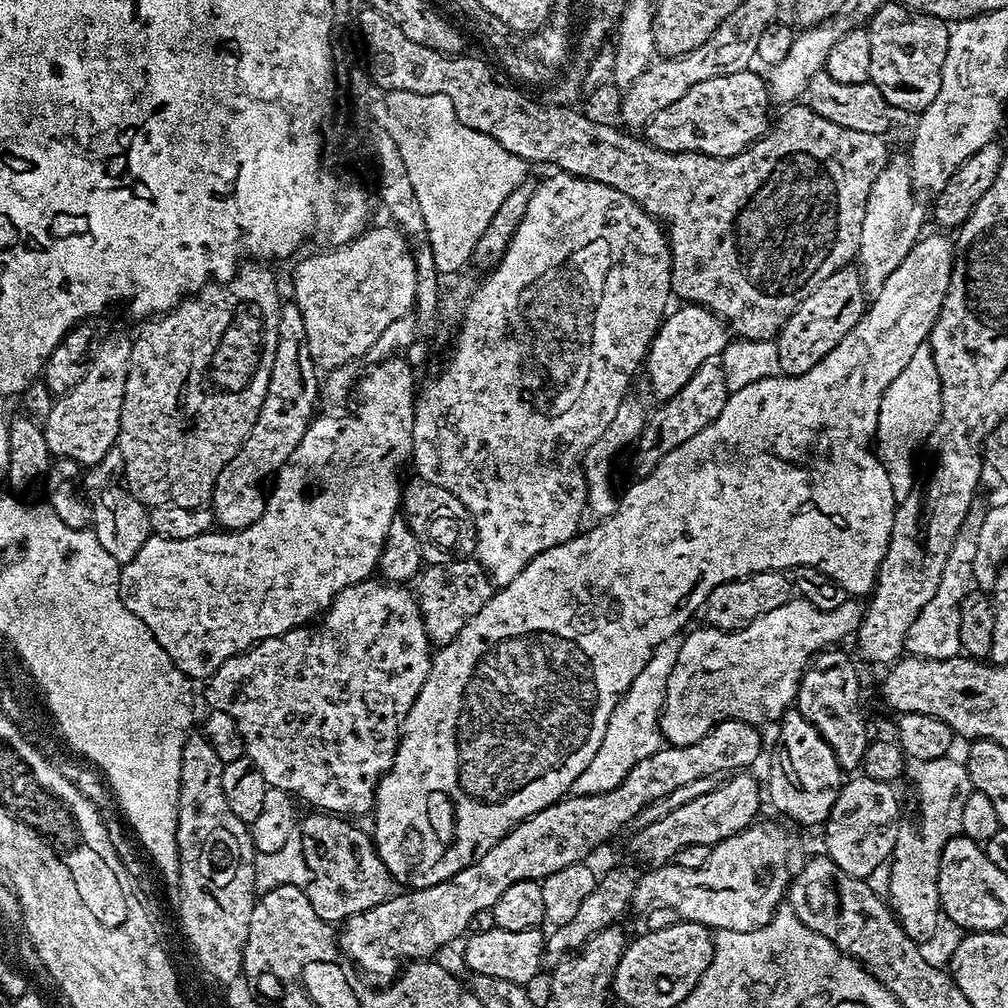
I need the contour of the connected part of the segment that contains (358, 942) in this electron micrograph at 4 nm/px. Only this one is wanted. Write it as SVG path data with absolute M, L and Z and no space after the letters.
M724 720L698 738L698 742L662 746L654 755L642 758L614 790L589 796L565 795L516 825L455 878L429 888L401 891L393 900L382 902L382 906L348 917L341 927L341 950L370 975L387 978L397 975L399 960L419 962L435 957L439 948L446 947L451 940L459 941L469 931L470 918L478 910L492 909L514 882L545 880L554 870L562 870L562 866L587 861L591 848L606 843L619 828L626 827L635 816L637 819L646 805L706 774L751 769L748 767L760 756L760 732L757 725Z

